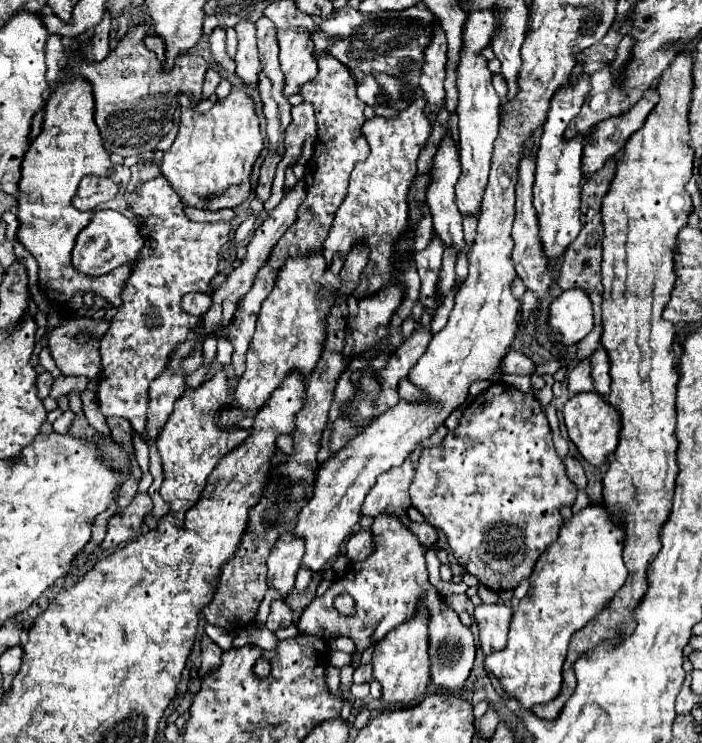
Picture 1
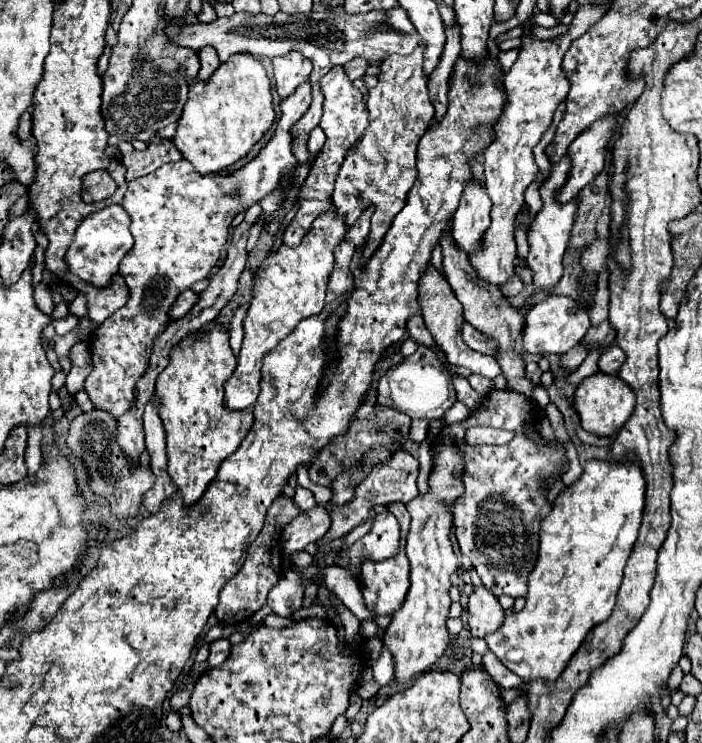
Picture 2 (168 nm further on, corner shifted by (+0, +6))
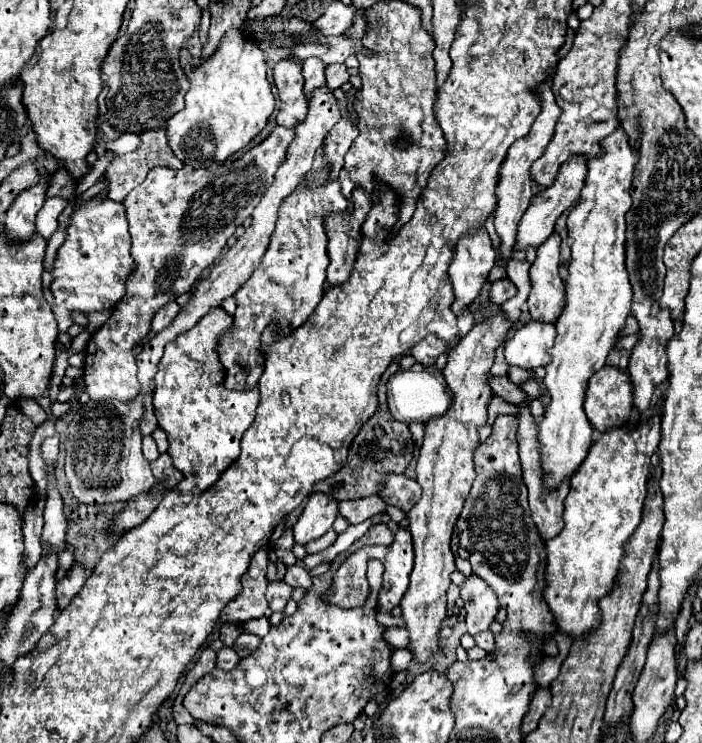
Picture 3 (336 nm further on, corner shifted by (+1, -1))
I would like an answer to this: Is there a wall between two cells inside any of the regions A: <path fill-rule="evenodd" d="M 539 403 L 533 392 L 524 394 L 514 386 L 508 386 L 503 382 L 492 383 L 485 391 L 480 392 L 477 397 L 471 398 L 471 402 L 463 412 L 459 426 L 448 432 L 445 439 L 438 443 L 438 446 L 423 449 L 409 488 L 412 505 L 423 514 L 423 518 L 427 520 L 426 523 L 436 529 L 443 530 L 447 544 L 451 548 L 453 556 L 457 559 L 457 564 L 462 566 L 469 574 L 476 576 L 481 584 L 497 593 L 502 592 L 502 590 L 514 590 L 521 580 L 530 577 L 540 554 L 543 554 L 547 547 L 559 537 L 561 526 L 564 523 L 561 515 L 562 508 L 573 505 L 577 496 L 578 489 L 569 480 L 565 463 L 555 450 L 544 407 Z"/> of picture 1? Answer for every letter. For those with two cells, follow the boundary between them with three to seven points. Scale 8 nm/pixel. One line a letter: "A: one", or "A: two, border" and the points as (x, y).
A: one

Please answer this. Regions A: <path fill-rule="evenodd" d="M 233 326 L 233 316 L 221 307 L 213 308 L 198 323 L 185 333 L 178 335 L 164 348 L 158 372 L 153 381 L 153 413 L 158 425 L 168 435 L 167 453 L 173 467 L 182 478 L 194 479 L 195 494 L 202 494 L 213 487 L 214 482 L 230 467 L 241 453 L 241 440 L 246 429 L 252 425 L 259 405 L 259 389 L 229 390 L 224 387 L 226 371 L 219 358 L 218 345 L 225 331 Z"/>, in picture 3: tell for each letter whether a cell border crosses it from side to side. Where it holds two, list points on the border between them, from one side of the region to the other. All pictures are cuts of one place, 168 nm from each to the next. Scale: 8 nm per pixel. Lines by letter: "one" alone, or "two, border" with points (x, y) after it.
A: one

